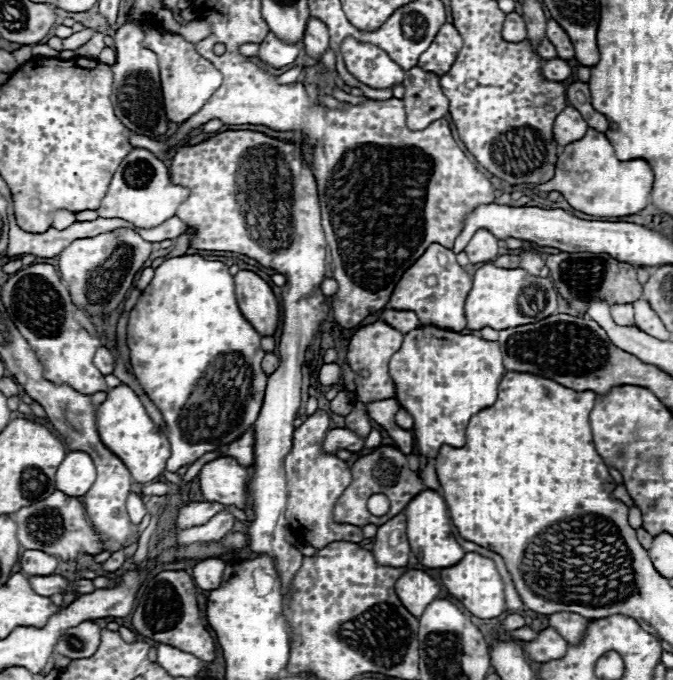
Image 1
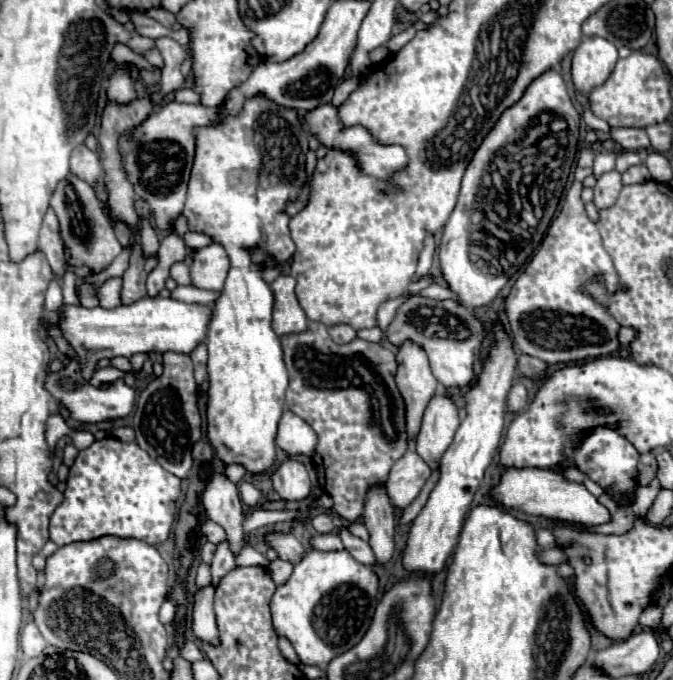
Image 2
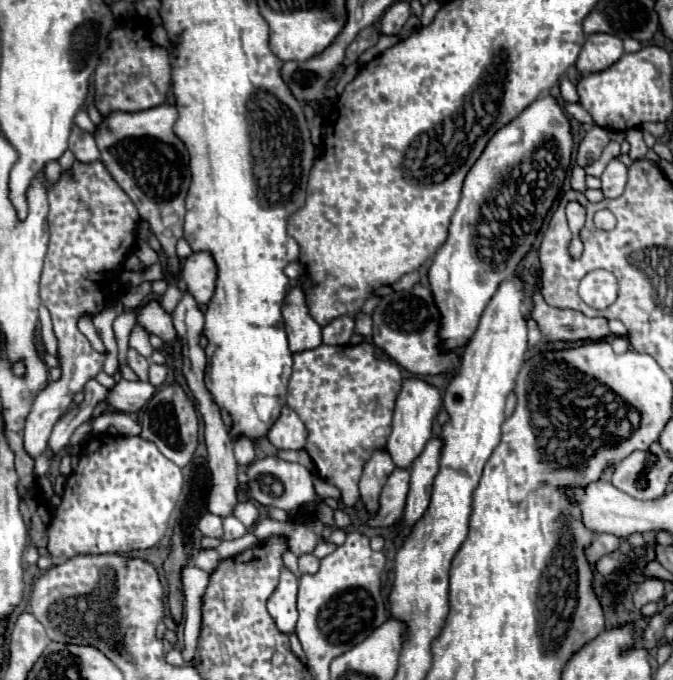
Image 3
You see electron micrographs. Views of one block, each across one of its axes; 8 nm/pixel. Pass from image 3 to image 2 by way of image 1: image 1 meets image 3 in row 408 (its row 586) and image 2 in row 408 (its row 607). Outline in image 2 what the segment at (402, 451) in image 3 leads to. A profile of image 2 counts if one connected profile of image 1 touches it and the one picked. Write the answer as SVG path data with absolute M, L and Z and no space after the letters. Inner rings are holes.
M404 342L398 348L396 360L398 360L396 384L406 406L406 434L410 442L418 436L422 412L426 410L426 404L430 404L430 396L434 396L438 380L430 372L426 352L412 342Z

